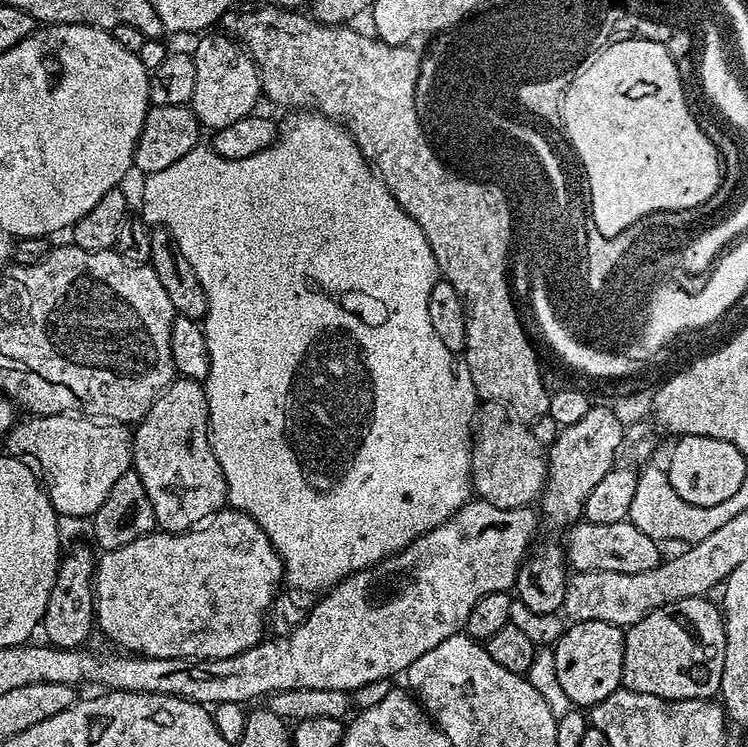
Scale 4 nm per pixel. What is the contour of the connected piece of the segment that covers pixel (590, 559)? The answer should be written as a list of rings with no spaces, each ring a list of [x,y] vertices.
[[[628,520],[613,524],[580,522],[569,527],[567,532],[566,560],[578,572],[614,570],[618,574],[638,574],[662,563],[661,545],[642,534],[642,530],[638,530],[638,526],[634,526]]]

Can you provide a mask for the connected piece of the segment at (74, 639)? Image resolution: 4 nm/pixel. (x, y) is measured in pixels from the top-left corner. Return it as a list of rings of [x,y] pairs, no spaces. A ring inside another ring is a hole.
[[[80,544],[72,553],[65,555],[56,571],[56,581],[50,590],[50,602],[46,602],[42,621],[43,639],[54,648],[83,648],[94,632],[94,577],[97,557],[86,545]]]

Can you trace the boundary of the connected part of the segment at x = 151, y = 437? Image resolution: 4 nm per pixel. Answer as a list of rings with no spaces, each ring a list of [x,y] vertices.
[[[173,379],[168,388],[150,406],[150,410],[135,425],[132,432],[132,468],[142,478],[146,494],[150,494],[150,506],[154,506],[156,523],[166,532],[187,532],[207,521],[228,504],[228,487],[214,458],[214,450],[208,426],[208,403],[204,385],[199,380]]]

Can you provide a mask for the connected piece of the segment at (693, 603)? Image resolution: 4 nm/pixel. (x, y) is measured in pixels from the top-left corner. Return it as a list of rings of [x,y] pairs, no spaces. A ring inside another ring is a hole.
[[[691,596],[685,600],[679,600],[673,604],[662,606],[658,610],[654,610],[650,614],[646,614],[646,618],[642,618],[637,624],[627,625],[624,633],[624,682],[623,687],[630,692],[638,694],[654,694],[663,700],[711,700],[720,691],[720,683],[722,682],[722,666],[726,658],[726,634],[724,633],[724,618],[719,607],[716,608],[711,604],[711,599],[703,596]]]

